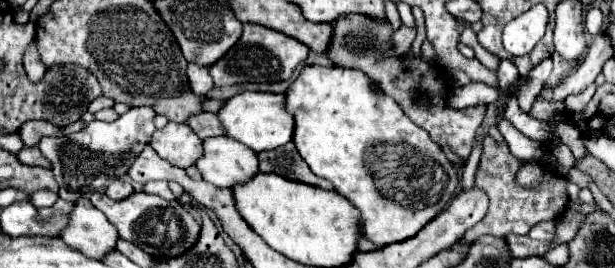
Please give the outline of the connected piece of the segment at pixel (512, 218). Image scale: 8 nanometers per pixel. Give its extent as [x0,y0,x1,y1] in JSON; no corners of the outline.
[462,136,566,242]

